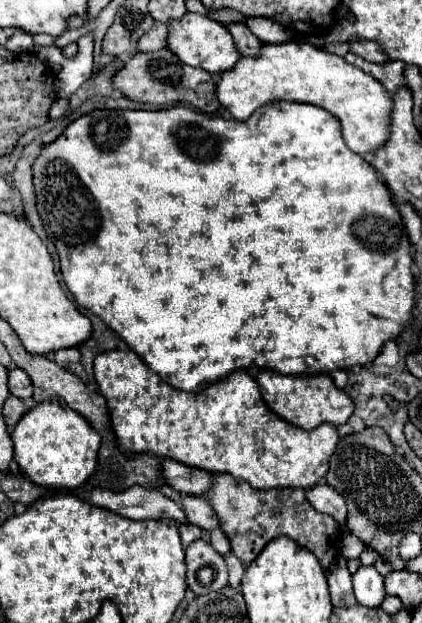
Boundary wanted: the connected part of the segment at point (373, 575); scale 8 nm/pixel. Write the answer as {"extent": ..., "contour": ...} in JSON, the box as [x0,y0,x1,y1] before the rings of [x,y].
{"extent":[352,565,386,607],"contour":[[[362,565],[352,575],[352,581],[354,581],[354,595],[356,595],[360,605],[364,605],[364,607],[380,607],[382,599],[386,597],[386,591],[382,591],[384,577],[372,565],[368,565],[368,567]]]}

